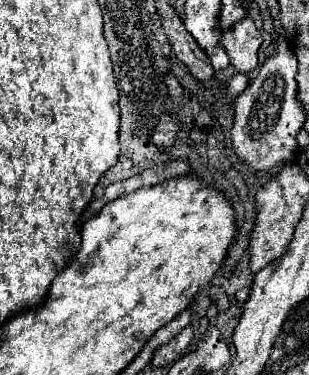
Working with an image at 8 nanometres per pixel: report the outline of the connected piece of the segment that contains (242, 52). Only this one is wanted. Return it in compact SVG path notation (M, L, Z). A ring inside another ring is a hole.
M245 17L233 29L225 31L221 37L221 45L227 49L231 65L237 69L237 73L247 75L259 65L257 53L261 47L261 33L255 27L253 19Z

